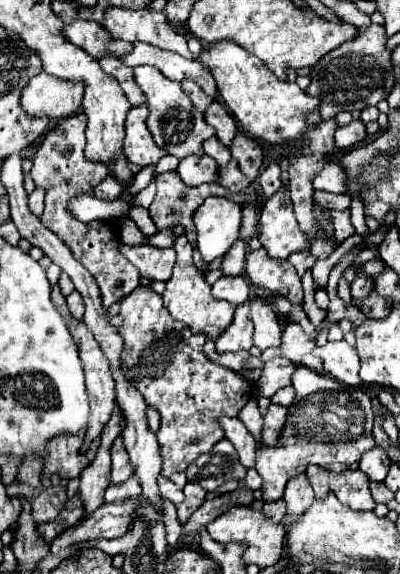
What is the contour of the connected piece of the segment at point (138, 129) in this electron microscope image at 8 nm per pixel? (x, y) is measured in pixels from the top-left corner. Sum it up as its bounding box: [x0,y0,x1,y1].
[124,106,166,168]

